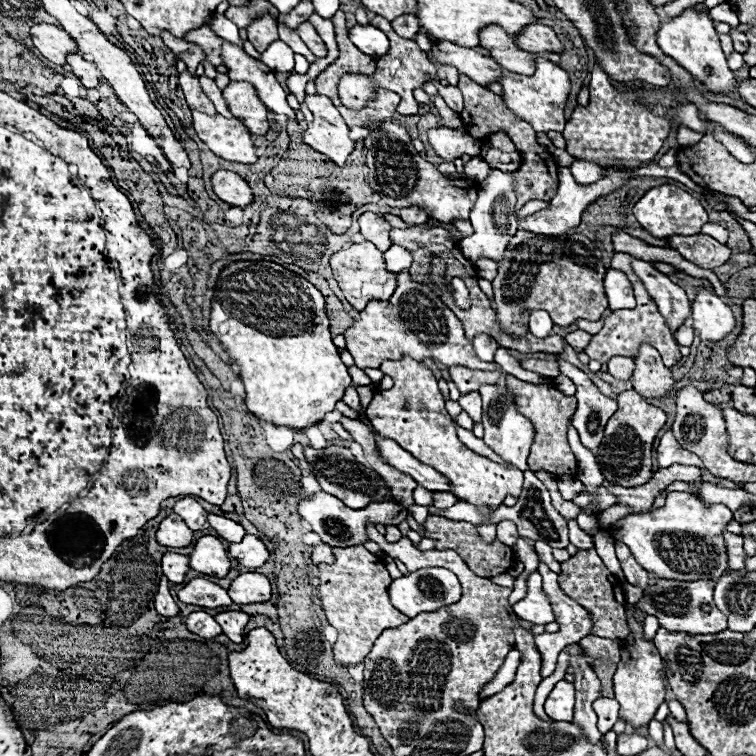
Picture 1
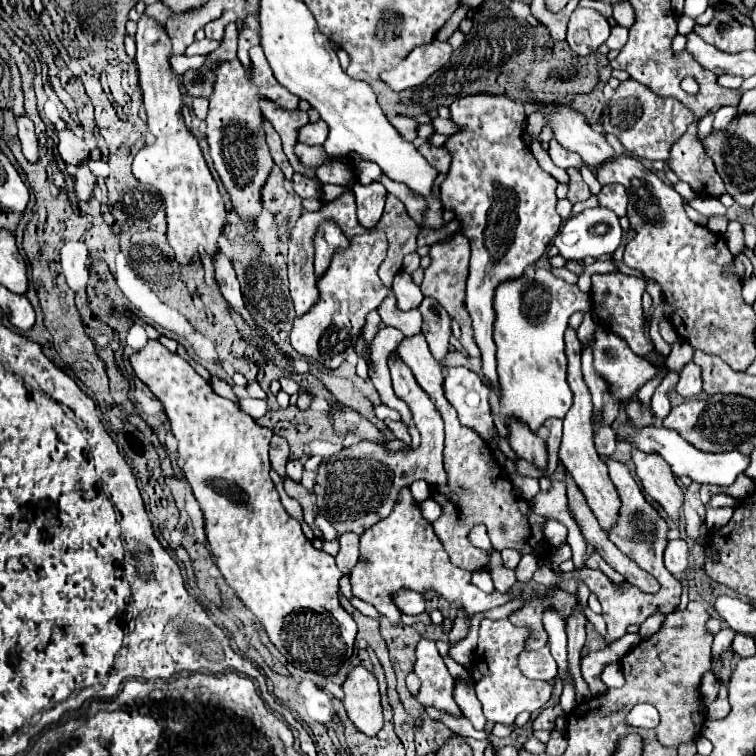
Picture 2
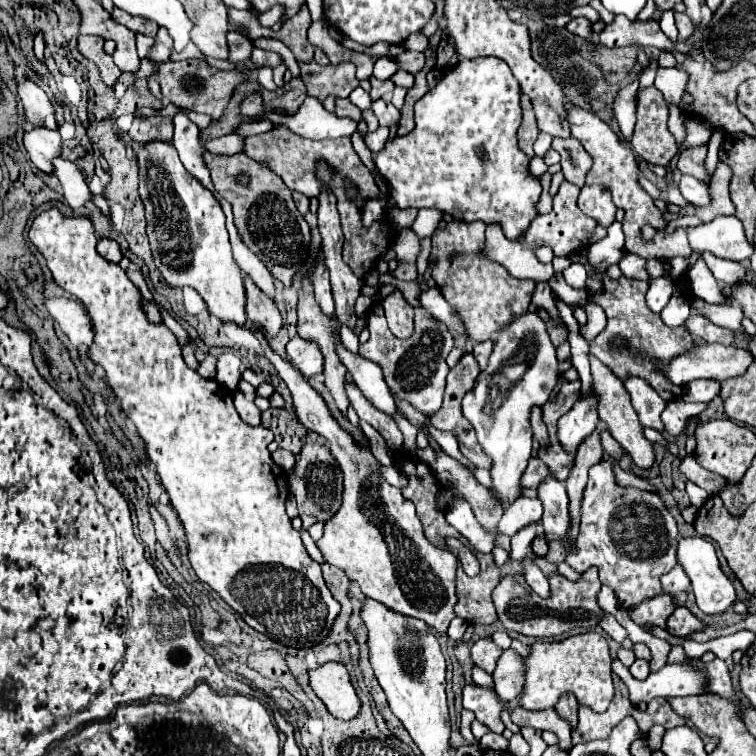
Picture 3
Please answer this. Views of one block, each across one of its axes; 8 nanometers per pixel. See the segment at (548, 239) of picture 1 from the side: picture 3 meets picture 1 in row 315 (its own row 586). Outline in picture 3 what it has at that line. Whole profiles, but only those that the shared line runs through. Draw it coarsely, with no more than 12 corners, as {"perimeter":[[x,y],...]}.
{"perimeter":[[596,566],[574,582],[550,574],[550,596],[520,572],[492,592],[502,626],[534,638],[598,628]]}

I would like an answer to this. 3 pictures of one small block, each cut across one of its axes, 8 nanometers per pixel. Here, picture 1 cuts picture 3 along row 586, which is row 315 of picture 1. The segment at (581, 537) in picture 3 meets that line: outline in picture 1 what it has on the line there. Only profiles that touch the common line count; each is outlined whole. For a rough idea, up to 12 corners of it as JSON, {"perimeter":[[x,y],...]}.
{"perimeter":[[630,254],[612,268],[632,280],[638,306],[614,310],[584,352],[604,364],[650,344],[664,366],[680,362],[666,320],[632,272]]}

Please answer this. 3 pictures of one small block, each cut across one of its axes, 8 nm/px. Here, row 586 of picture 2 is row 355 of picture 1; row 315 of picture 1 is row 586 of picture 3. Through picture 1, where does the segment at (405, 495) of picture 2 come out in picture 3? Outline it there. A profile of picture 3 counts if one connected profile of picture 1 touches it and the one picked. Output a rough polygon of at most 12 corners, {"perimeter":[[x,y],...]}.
{"perimeter":[[274,354],[298,420],[328,440],[342,506],[316,542],[364,596],[444,634],[458,560]]}

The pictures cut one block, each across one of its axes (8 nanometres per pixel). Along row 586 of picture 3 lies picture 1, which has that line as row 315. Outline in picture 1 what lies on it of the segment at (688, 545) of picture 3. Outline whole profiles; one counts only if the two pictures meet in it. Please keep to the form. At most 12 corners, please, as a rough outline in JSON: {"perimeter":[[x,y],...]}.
{"perimeter":[[710,290],[692,304],[696,334],[720,342],[736,326],[730,306]]}

